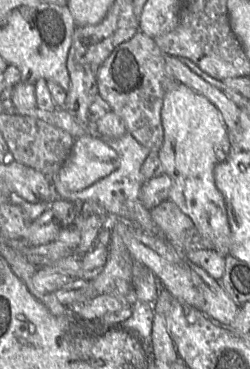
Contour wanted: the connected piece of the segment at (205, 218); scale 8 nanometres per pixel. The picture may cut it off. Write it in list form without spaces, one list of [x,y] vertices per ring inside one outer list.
[[[173,81],[163,99],[161,121],[164,138],[159,159],[172,182],[168,200],[191,218],[202,236],[210,241],[212,250],[226,257],[230,255],[231,230],[224,197],[215,183],[214,169],[233,149],[220,112],[205,96]]]

